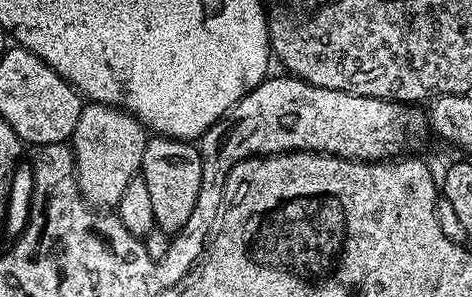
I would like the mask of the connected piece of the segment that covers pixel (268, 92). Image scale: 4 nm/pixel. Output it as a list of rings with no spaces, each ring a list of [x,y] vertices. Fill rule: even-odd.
[[[269,76],[265,78],[263,82],[258,84],[258,88],[254,88],[246,96],[242,96],[242,100],[238,105],[234,108],[230,108],[224,117],[218,119],[218,121],[216,121],[216,123],[198,139],[200,163],[202,164],[202,184],[198,184],[198,201],[194,203],[194,212],[190,212],[190,223],[193,227],[196,226],[195,249],[207,251],[210,245],[210,239],[220,221],[220,211],[224,209],[224,189],[226,188],[226,180],[230,176],[234,164],[238,164],[242,160],[246,160],[247,158],[259,158],[269,154],[289,154],[295,150],[309,150],[315,154],[333,154],[339,158],[355,158],[357,162],[383,162],[385,160],[395,159],[405,152],[415,151],[412,149],[414,149],[424,137],[429,137],[430,127],[428,125],[428,116],[419,105],[405,104],[403,102],[388,102],[384,98],[358,96],[357,94],[351,94],[350,92],[338,92],[334,88],[318,88],[314,83],[304,82],[301,78],[295,76],[287,77],[288,78],[275,78],[275,76]]]

